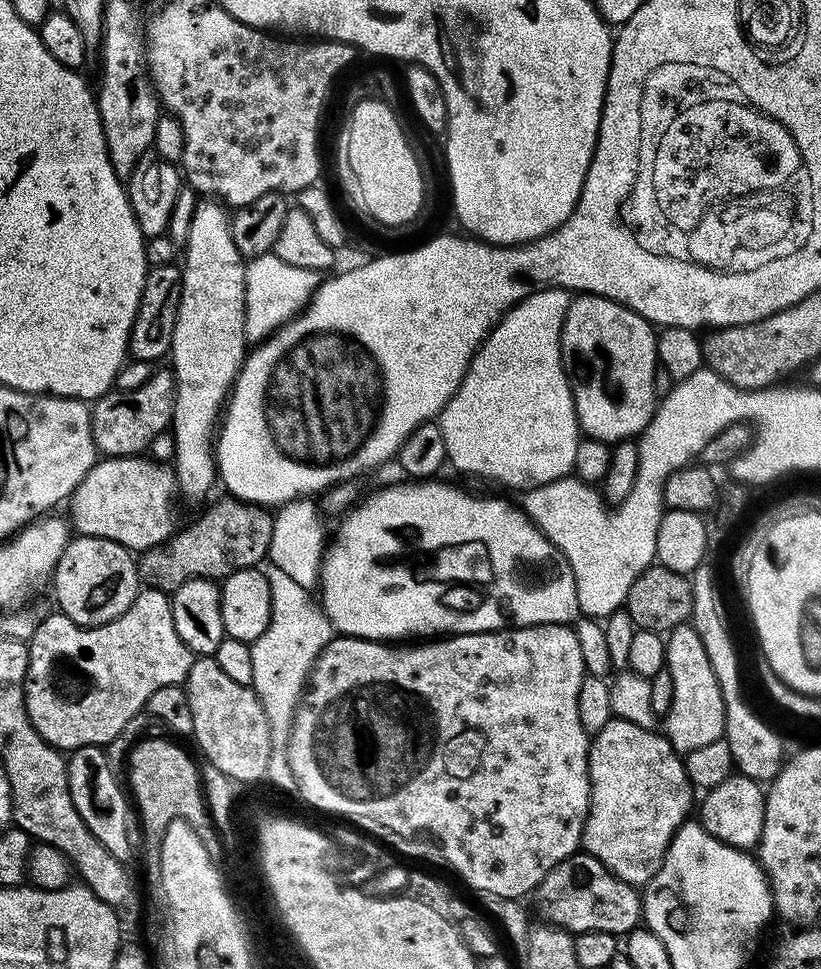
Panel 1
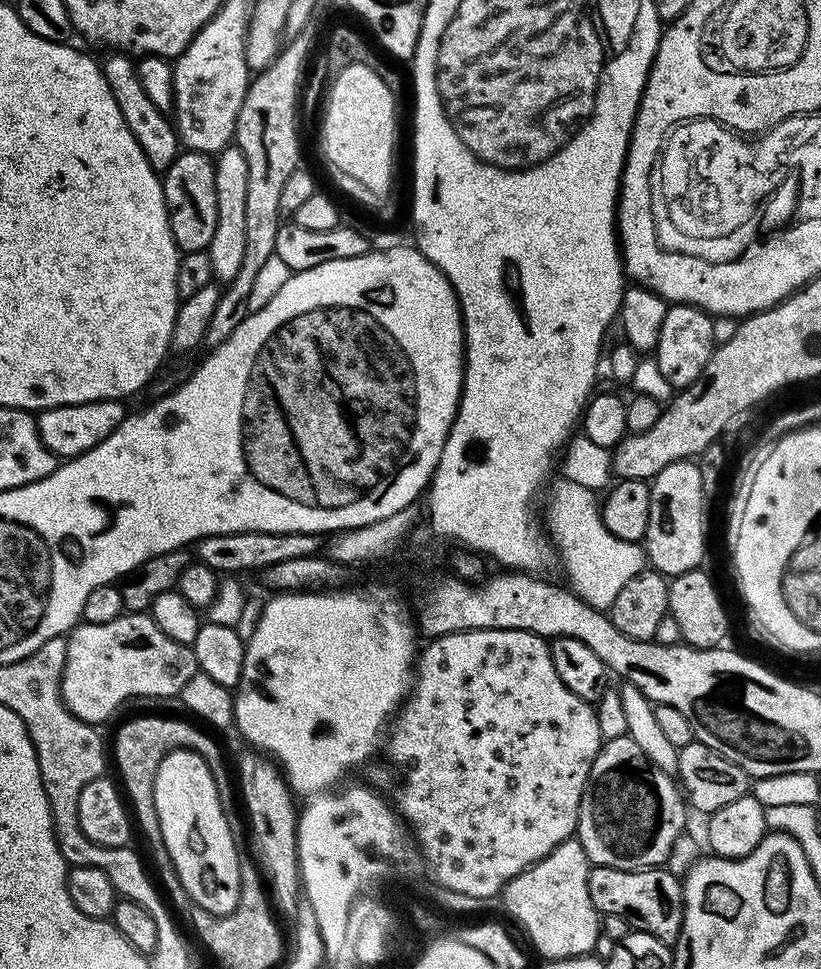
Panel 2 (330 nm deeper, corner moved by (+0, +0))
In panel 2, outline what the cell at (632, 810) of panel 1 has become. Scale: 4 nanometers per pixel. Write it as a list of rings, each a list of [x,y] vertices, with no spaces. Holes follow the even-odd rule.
[[[626,735],[601,743],[600,753],[590,766],[590,774],[582,794],[576,836],[593,865],[634,870],[659,868],[667,865],[674,842],[686,831],[684,819],[688,816],[687,811],[689,809],[677,781],[669,773],[658,770],[658,766],[654,766],[654,762],[650,762],[650,758],[642,754],[638,742]]]

